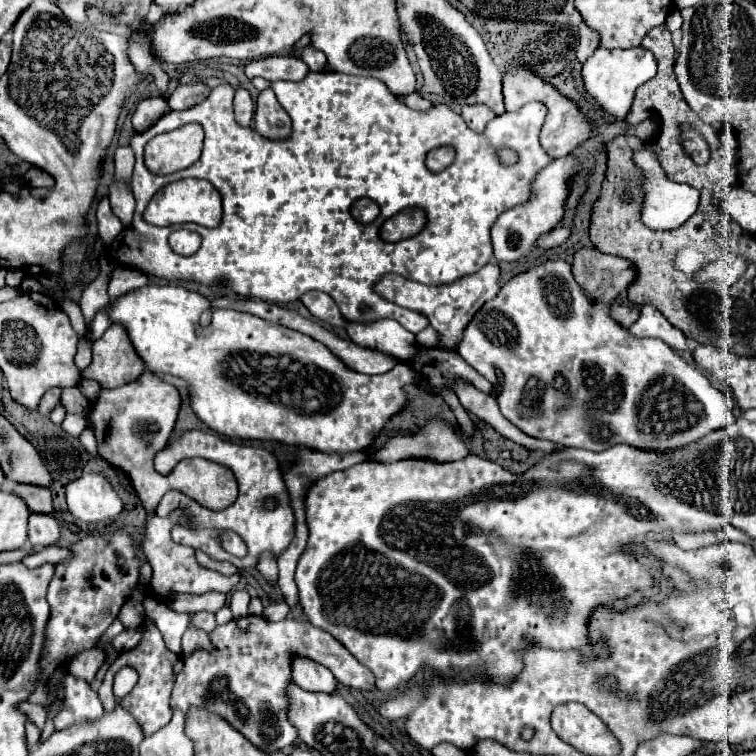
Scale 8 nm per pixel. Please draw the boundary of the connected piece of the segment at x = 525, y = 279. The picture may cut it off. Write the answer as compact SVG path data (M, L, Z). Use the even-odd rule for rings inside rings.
M547 260L539 266L529 268L523 274L513 276L507 284L503 284L501 292L489 300L485 306L481 306L481 310L477 310L477 314L473 316L473 320L469 322L469 326L465 328L465 334L461 336L461 342L457 342L457 352L477 370L481 372L487 380L493 380L495 386L499 386L499 394L497 394L497 402L499 402L499 410L501 414L515 424L521 432L525 432L527 436L533 438L541 438L541 440L551 440L555 444L561 446L577 446L577 448L587 448L587 450L605 450L613 444L619 442L627 442L633 444L637 448L651 448L651 450L673 450L679 446L685 446L697 438L701 438L703 434L707 434L709 430L719 430L719 428L727 428L733 422L733 410L731 410L731 402L717 390L711 386L711 382L693 366L689 366L675 350L671 350L663 340L659 338L639 338L633 336L629 332L629 328L621 326L615 318L611 318L609 314L609 304L597 302L593 298L589 298L587 292L583 292L583 288L575 282L573 274L571 274L571 264L565 260ZM497 372L503 374L503 380L499 380ZM655 382L655 394L647 394L649 386Z

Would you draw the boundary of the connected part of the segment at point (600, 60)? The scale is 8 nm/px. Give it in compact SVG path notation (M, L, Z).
M597 48L595 54L583 64L581 76L585 84L585 92L605 110L605 114L613 116L615 122L625 120L637 86L651 80L657 72L657 62L653 54L645 48L631 48L631 50L603 50Z

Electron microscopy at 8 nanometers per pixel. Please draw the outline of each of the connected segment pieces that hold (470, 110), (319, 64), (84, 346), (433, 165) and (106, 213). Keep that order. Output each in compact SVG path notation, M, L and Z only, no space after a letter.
M475 104L475 106L463 106L461 108L461 116L463 116L463 120L467 122L469 128L473 128L475 132L481 132L495 114L487 106Z
M310 45L302 50L300 58L308 65L309 69L313 71L322 71L327 63L326 56Z
M82 338L78 342L77 352L75 355L75 363L77 367L83 371L92 361L92 342L88 338Z
M439 146L439 148L433 148L429 154L427 154L427 168L431 172L441 172L445 170L447 166L451 166L455 160L455 148L451 146Z
M107 196L99 198L99 202L97 202L97 228L99 228L99 236L105 246L109 246L123 228L121 220L113 214Z

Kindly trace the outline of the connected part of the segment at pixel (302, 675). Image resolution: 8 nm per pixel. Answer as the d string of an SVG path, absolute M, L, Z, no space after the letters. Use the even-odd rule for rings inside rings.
M295 658L291 662L291 676L297 686L301 686L303 690L311 690L311 692L331 694L337 684L333 674L325 666L309 658Z

